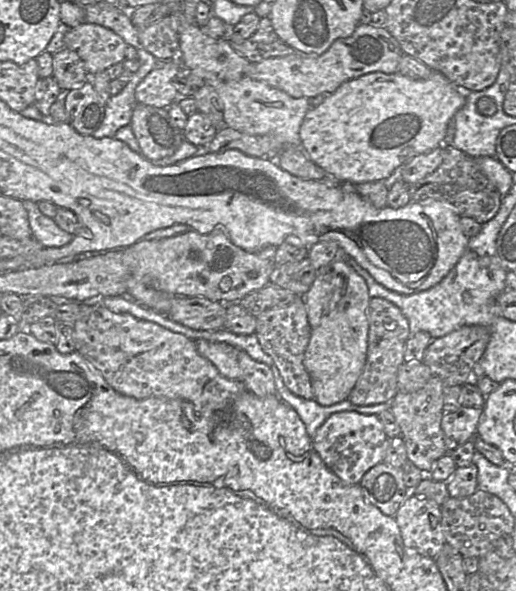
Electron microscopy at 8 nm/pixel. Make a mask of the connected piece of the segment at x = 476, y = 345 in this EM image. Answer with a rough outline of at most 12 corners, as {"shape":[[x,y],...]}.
{"shape":[[463,326],[433,339],[423,363],[444,386],[472,379],[490,338]]}

